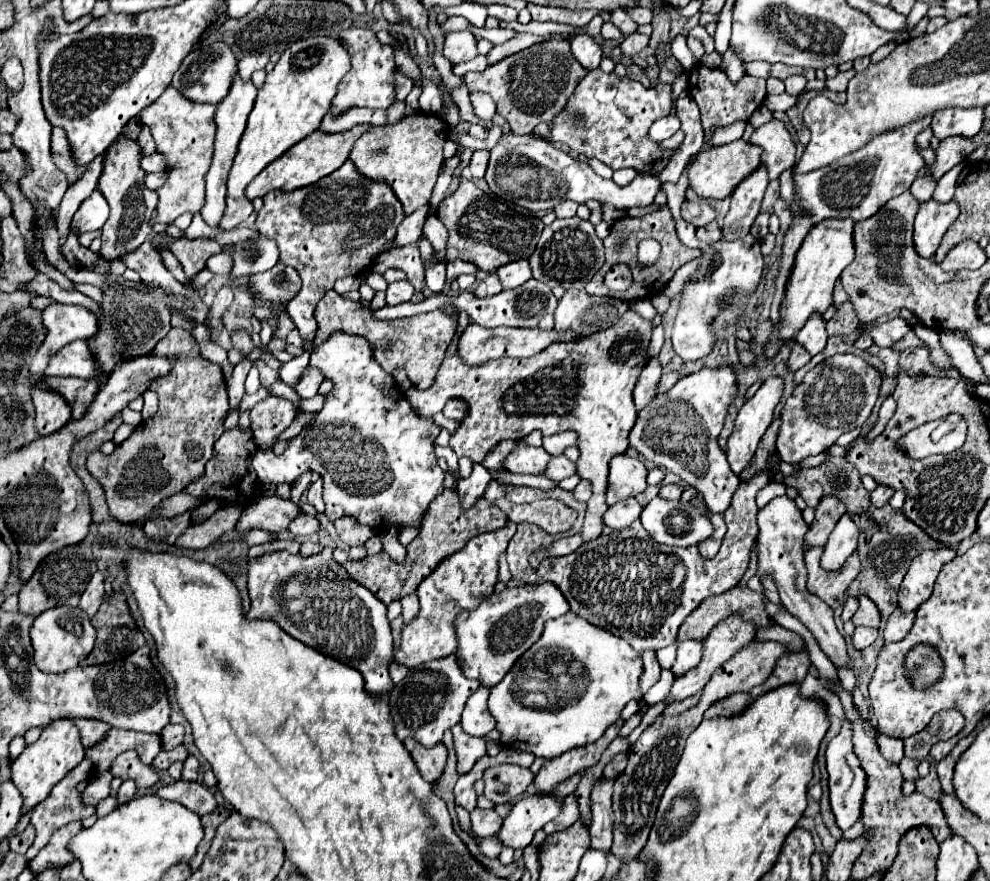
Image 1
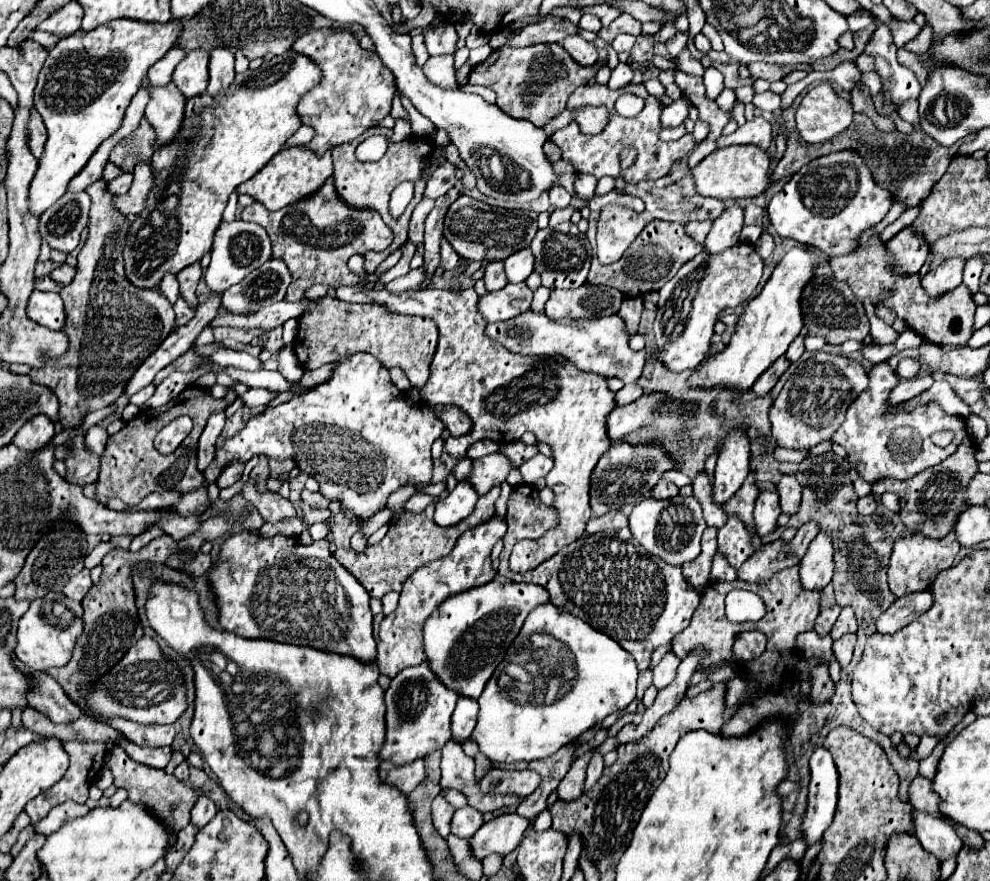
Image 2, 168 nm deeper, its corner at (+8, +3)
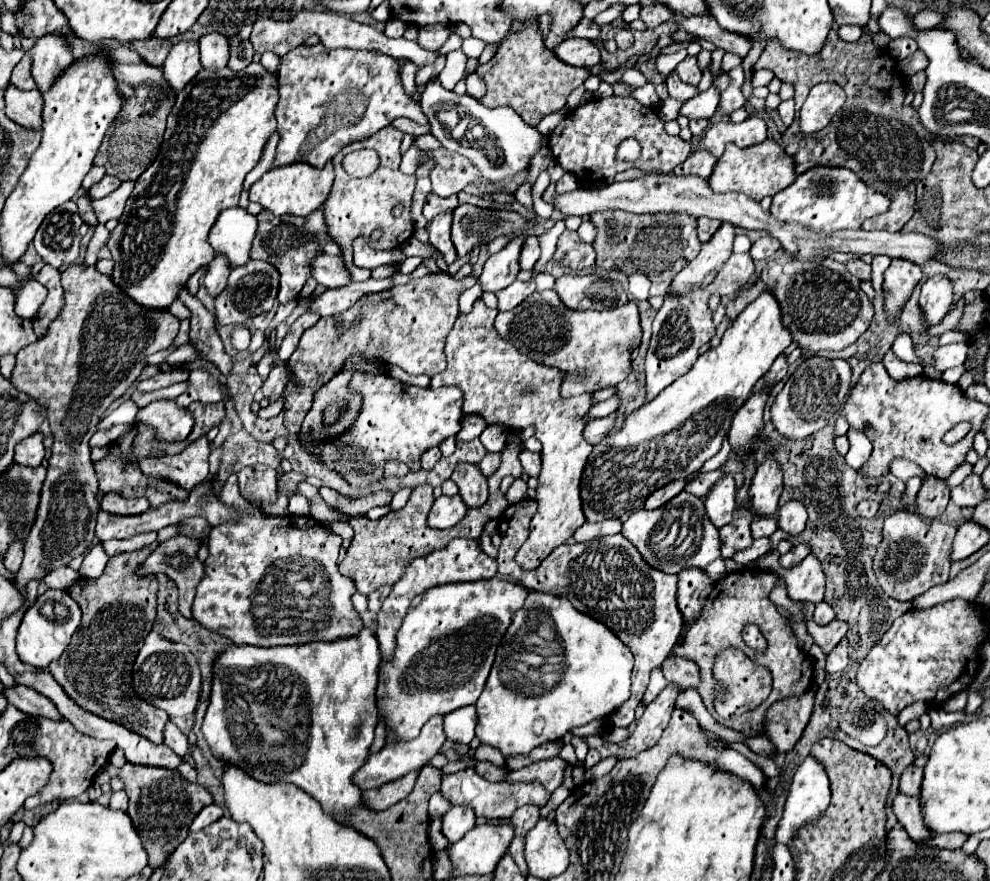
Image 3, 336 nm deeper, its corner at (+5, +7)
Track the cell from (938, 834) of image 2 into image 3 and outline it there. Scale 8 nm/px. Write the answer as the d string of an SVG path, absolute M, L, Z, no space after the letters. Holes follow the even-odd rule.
M898 792L896 798L892 800L892 812L894 812L896 820L902 824L902 828L908 832L908 836L914 842L922 842L930 834L926 830L926 826L924 826L922 808L920 808L920 800L918 798Z

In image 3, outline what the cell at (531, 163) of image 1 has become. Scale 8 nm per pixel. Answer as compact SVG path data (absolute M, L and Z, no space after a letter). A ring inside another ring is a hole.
M438 78L426 84L426 90L422 94L422 112L430 122L434 138L440 140L444 148L466 156L488 180L502 180L506 176L524 172L530 166L530 156L538 152L540 140L544 140L544 136L536 128L528 126L512 108L486 108L480 104L480 100L468 94L458 96L450 90L444 90ZM448 110L454 110L458 114L454 126L446 124Z

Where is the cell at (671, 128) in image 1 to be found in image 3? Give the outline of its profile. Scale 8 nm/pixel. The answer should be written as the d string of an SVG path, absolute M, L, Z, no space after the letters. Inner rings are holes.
M710 86L706 92L690 98L690 100L682 106L680 114L686 116L688 120L692 120L692 118L706 118L706 120L708 120L708 118L712 118L712 116L716 114L718 102L720 102L720 94L716 92L714 86Z

